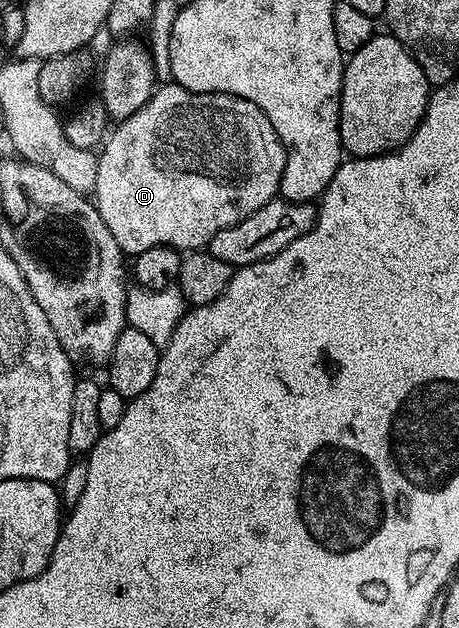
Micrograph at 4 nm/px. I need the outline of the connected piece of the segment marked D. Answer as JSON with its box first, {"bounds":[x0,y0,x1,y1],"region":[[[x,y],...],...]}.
{"bounds":[94,82,288,254],"region":[[[175,82],[161,83],[152,93],[152,97],[130,118],[119,121],[107,133],[102,147],[98,152],[98,178],[94,203],[98,214],[102,214],[102,222],[110,226],[110,234],[118,241],[118,246],[126,254],[135,254],[142,250],[150,250],[150,246],[170,246],[181,250],[203,249],[218,234],[218,230],[226,230],[226,226],[234,226],[250,214],[262,210],[270,201],[277,199],[282,174],[286,166],[288,152],[278,138],[274,126],[270,126],[270,118],[262,114],[262,110],[254,102],[237,96],[227,96],[221,92],[191,92]]]}

